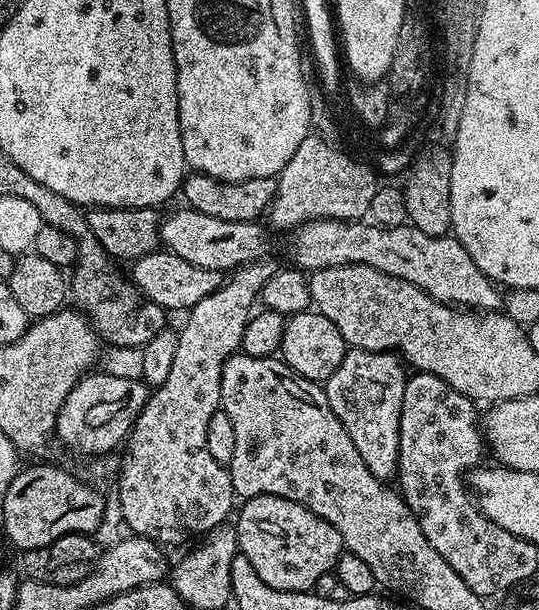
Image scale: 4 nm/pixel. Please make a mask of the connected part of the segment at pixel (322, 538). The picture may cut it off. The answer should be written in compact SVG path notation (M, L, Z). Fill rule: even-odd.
M261 494L255 498L245 499L237 511L236 525L240 553L252 560L252 565L260 574L260 579L272 588L313 591L317 587L317 582L329 570L331 573L337 567L338 557L344 552L340 532L336 532L336 528L332 528L332 524L328 524L328 520L316 516L316 512L312 512L304 504L300 504L296 500L288 500L284 496Z

